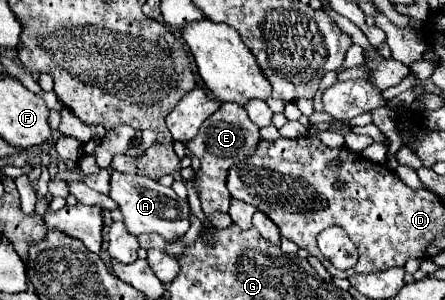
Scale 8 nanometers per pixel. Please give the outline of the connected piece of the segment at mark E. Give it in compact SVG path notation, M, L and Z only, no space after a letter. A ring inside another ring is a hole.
M222 103L220 109L202 123L202 129L198 131L198 135L192 141L188 141L190 153L200 159L200 171L194 173L192 181L198 189L202 211L208 217L212 217L214 213L228 213L228 207L232 201L232 195L226 187L228 171L232 165L250 157L254 153L256 145L260 143L260 139L262 137L260 137L258 127L248 121L248 115L240 105Z

